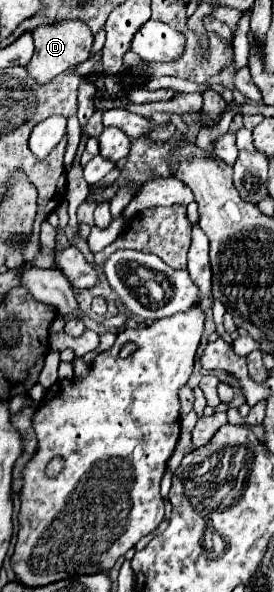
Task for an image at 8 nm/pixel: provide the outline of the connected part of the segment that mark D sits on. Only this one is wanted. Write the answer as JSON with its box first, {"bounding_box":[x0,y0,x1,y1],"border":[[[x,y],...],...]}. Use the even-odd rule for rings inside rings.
{"bounding_box":[27,19,93,85],"border":[[[65,19],[65,21],[57,21],[49,25],[39,25],[33,31],[33,39],[35,39],[35,57],[29,61],[27,71],[41,85],[49,83],[67,67],[83,63],[89,57],[91,47],[93,47],[93,33],[89,25],[81,19]]]}

